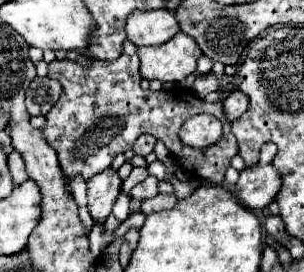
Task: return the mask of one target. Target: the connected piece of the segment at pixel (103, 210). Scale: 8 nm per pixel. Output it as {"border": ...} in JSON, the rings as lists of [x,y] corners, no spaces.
{"border":[[[105,168],[105,172],[99,172],[87,180],[87,188],[89,214],[93,220],[103,222],[111,214],[113,202],[121,192],[121,178],[113,168]]]}

